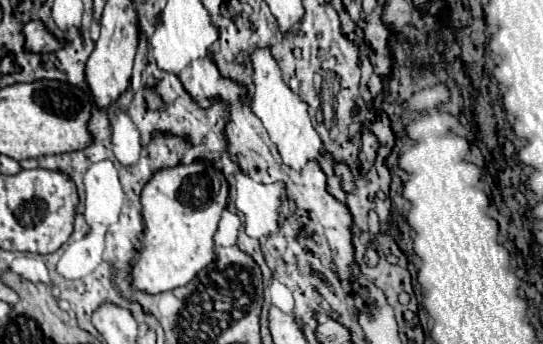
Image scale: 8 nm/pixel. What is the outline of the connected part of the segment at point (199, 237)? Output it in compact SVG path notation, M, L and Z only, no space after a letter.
M195 160L193 164L179 164L175 168L159 170L149 184L141 192L141 204L143 204L143 222L145 230L141 236L141 250L139 258L131 260L131 286L135 290L147 292L147 294L161 294L169 292L173 288L189 284L207 264L213 260L213 234L217 230L221 212L227 204L227 182L221 172L217 172L211 164Z

